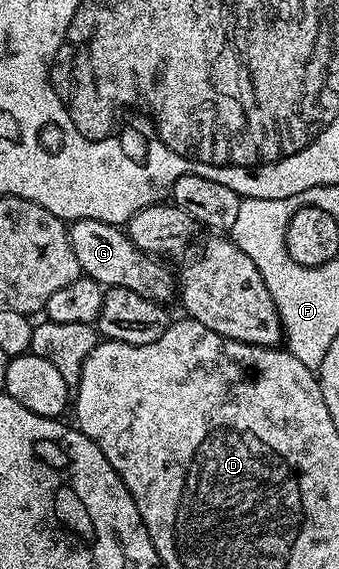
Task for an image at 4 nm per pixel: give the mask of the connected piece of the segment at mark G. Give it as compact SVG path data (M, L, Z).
M83 219L72 222L68 231L71 251L75 251L75 259L79 259L79 267L84 276L95 279L102 287L127 287L127 291L135 291L135 295L143 295L143 299L162 303L169 303L172 297L174 300L174 274L172 277L168 267L160 265L156 256L135 247L124 228L95 219Z

